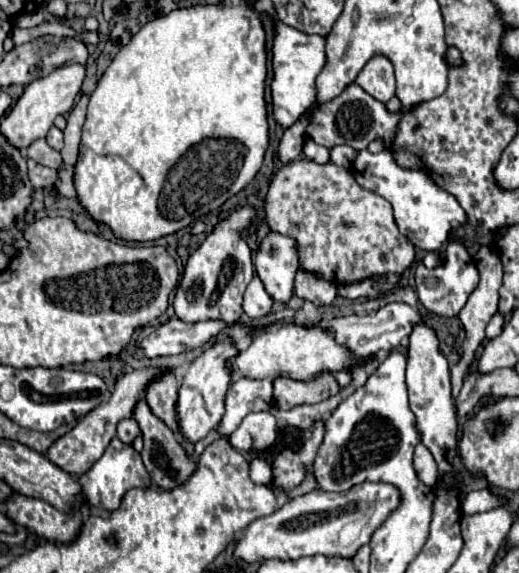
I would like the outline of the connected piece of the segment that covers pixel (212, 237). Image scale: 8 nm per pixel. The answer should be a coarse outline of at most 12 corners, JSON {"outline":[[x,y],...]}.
{"outline":[[221,221],[189,257],[175,293],[185,323],[243,317],[253,279],[241,229]]}

